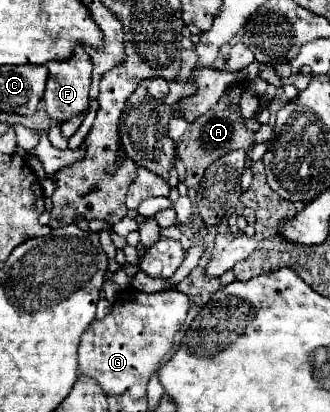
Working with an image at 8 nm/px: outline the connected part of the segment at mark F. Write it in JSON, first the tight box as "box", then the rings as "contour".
{"box":[44,47,92,121],"contour":[[[78,47],[68,63],[46,63],[48,67],[48,83],[44,91],[44,107],[48,115],[56,121],[70,121],[84,113],[88,109],[88,89],[90,89],[90,79],[92,79],[92,59],[90,55]]]}

